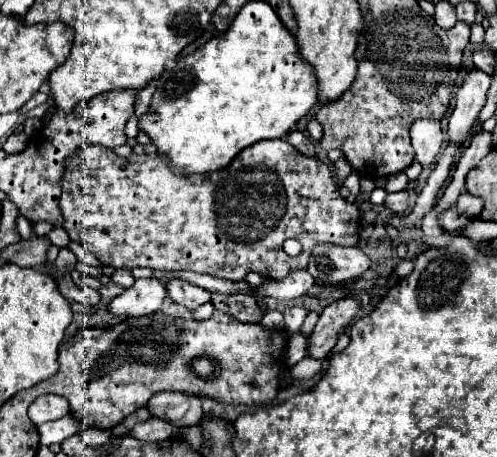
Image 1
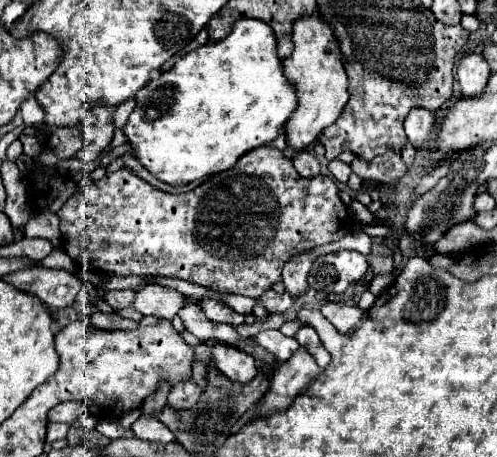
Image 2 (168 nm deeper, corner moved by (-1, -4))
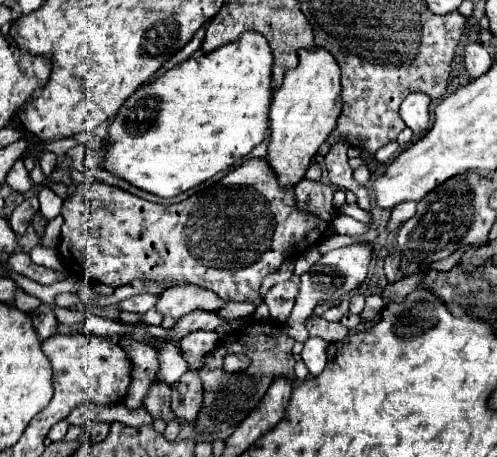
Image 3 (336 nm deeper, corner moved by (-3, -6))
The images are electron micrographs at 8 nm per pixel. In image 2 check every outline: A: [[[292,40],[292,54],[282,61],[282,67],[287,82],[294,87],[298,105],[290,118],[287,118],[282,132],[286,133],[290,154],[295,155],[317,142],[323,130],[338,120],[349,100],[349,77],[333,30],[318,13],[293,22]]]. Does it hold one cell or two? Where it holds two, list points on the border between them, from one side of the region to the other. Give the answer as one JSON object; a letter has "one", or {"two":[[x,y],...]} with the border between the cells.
{"A":"one"}

